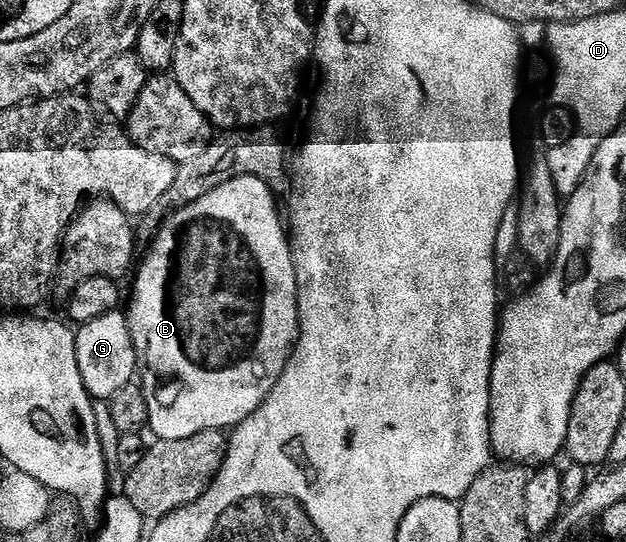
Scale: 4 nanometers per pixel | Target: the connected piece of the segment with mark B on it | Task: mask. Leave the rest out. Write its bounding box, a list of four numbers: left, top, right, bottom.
[127,179,301,441]

